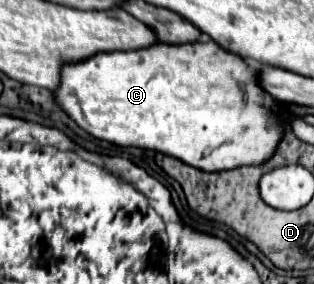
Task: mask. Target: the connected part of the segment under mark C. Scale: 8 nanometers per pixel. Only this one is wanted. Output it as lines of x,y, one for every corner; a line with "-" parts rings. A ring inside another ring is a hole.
214,41
164,45
154,43
144,49
96,53
84,61
64,63
60,83
54,89
60,109
86,133
120,147
144,147
174,155
202,171
226,171
240,165
258,165
272,157
282,137
278,101
256,83
256,71
238,55
224,51
-
246,77
245,85
240,79

